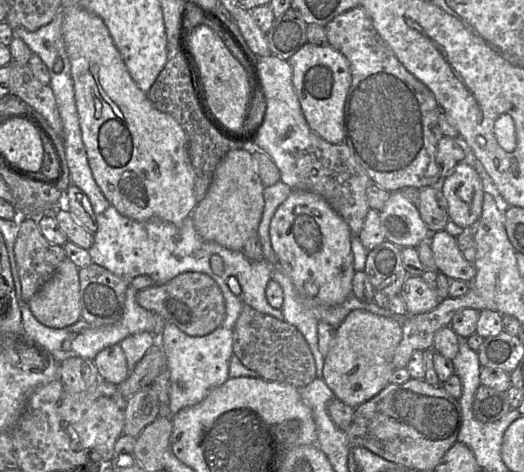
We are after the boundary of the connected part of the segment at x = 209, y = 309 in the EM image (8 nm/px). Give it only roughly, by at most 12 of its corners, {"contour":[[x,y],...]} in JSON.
{"contour":[[185,272],[139,290],[144,309],[194,337],[226,314],[211,277]]}

